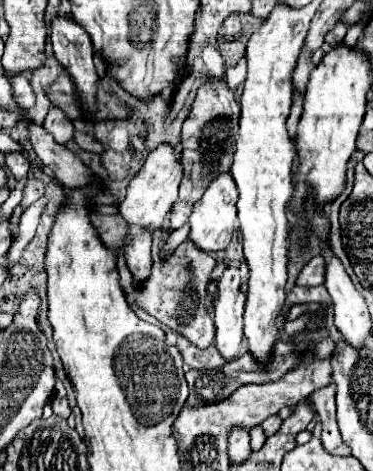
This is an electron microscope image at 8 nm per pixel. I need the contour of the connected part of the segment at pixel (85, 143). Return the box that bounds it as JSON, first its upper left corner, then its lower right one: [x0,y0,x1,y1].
[73,131,103,153]

